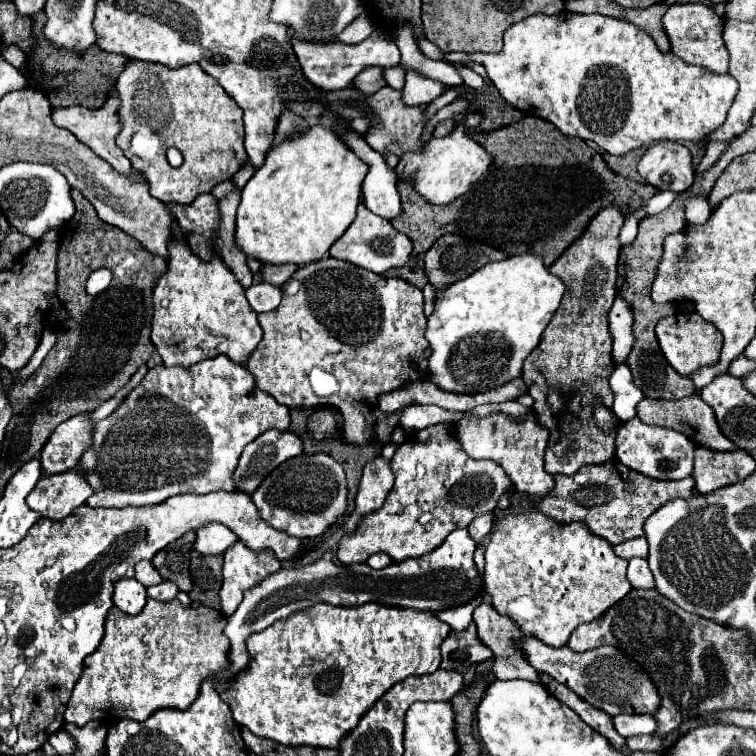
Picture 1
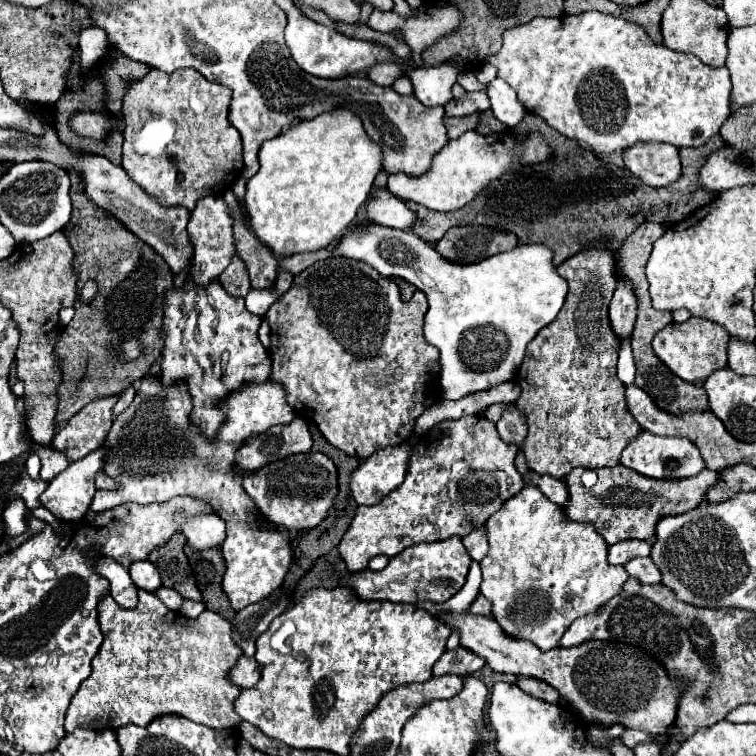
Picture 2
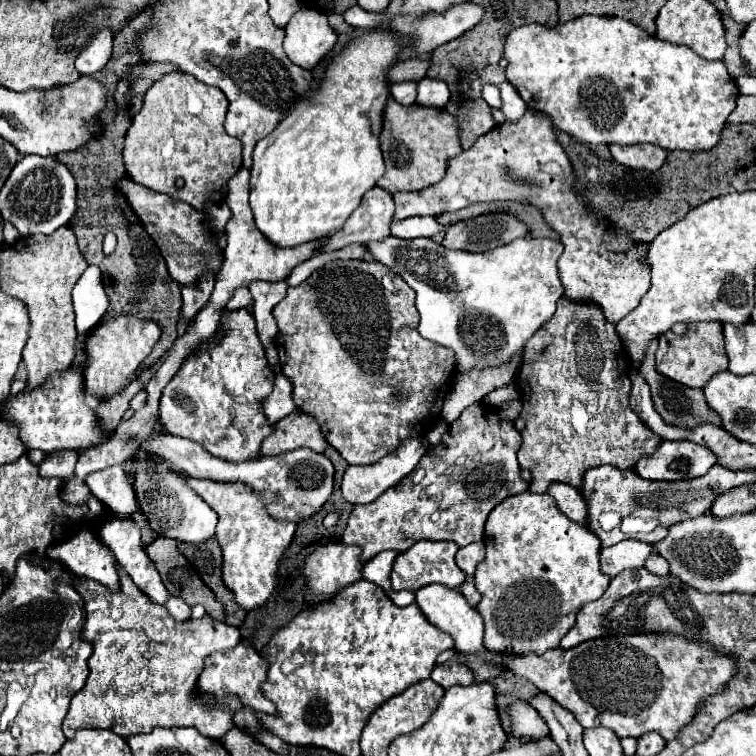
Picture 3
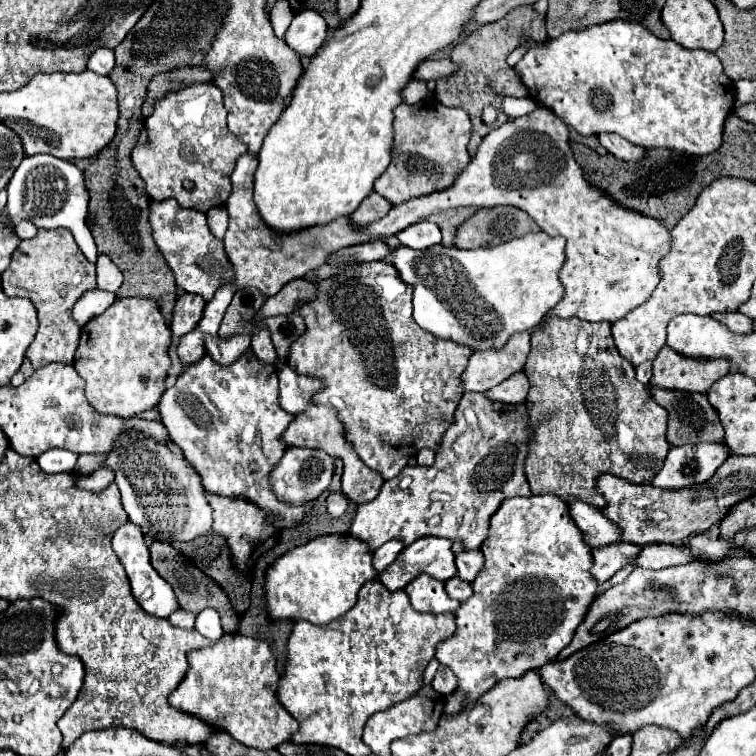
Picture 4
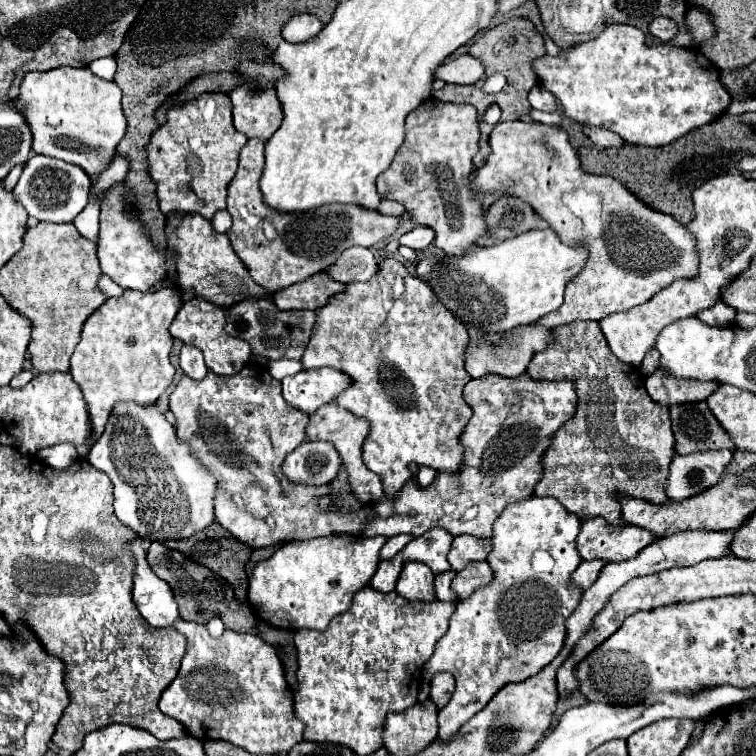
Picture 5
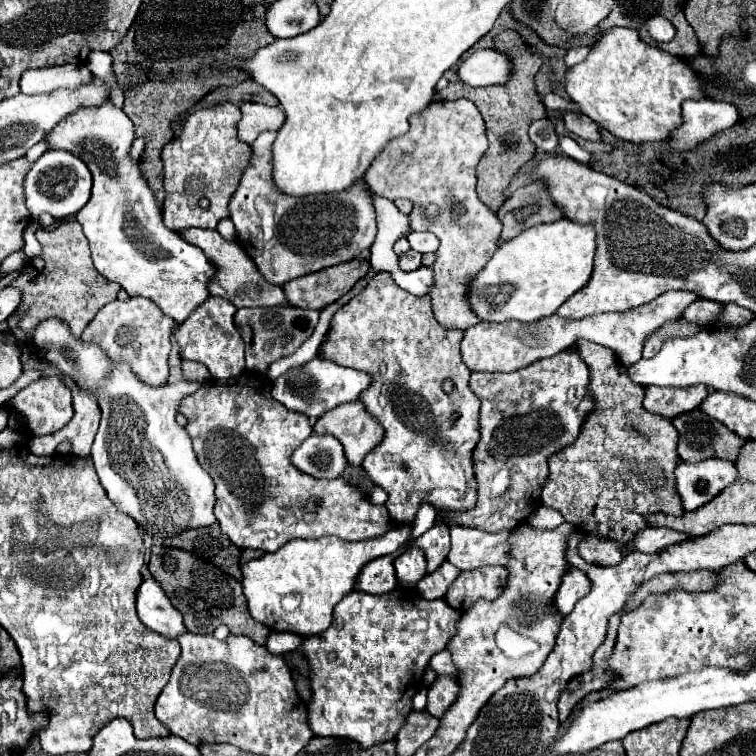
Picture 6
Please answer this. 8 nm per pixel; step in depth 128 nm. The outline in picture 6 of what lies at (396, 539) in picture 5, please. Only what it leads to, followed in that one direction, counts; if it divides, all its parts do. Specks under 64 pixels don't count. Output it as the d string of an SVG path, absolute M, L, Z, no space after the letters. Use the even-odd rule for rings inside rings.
M423 503L412 526L412 539L416 539L428 531L435 524L436 517L437 512L435 508L427 503Z

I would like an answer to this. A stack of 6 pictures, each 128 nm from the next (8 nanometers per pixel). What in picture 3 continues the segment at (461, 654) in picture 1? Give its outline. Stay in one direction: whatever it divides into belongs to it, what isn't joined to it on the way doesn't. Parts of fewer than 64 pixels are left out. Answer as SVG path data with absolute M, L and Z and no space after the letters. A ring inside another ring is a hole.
M452 658L444 664L438 664L432 670L432 680L448 690L456 684L464 684L464 686L472 684L474 682L474 672L466 664L458 664L458 658Z

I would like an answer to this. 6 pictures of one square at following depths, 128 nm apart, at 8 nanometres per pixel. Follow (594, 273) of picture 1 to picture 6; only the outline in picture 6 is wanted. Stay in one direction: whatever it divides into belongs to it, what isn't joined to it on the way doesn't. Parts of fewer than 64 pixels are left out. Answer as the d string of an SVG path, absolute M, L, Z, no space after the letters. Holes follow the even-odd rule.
M578 340L574 344L580 358L586 362L590 370L590 384L588 392L594 400L594 412L586 416L576 442L568 448L562 448L552 458L548 458L550 474L542 488L542 504L548 508L558 510L566 522L574 524L578 532L596 532L600 536L612 536L620 542L630 542L636 532L646 528L646 516L654 512L662 514L684 514L680 496L676 494L674 482L674 468L678 464L678 432L672 426L672 420L664 416L650 414L644 410L644 388L634 384L628 378L626 368L616 360L610 348L600 344L592 344L590 340Z

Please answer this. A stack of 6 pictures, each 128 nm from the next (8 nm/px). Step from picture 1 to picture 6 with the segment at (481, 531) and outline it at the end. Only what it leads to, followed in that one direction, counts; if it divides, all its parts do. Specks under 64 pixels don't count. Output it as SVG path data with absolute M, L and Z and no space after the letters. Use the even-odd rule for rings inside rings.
M484 566L470 572L462 572L450 584L444 600L460 612L468 610L480 598L494 600L502 592L506 578L508 578L508 572L504 566Z

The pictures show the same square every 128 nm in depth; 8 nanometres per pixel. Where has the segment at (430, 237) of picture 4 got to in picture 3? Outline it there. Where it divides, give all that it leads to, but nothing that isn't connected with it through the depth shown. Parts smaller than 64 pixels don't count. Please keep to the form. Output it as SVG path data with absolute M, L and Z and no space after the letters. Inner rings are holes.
M408 218L408 220L392 220L390 232L398 238L430 238L438 234L442 226L434 218Z

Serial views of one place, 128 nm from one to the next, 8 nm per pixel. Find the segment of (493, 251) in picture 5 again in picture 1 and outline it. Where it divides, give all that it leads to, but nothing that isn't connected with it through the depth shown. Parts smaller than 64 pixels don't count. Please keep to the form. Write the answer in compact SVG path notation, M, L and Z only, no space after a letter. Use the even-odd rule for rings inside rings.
M360 200L360 204L358 204L356 220L350 224L350 228L330 248L332 258L346 260L346 262L350 262L354 266L372 270L376 274L382 274L388 268L402 268L402 266L410 266L410 268L420 266L422 268L418 258L412 258L410 252L412 252L410 238L400 234L398 230L394 230L392 224L388 220L384 220L382 216L376 216L374 212L368 212L364 200ZM520 254L502 262L490 262L468 276L468 280L454 282L436 300L434 312L428 318L426 340L432 348L432 354L428 358L430 380L438 388L456 394L478 394L512 382L522 374L522 362L540 342L544 328L548 326L562 300L562 294L562 280L552 276L542 264L542 258L532 254Z

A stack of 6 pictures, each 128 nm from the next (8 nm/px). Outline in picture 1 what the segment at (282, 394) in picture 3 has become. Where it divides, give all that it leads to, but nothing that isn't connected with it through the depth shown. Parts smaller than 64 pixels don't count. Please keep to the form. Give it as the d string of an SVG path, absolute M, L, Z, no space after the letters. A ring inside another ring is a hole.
M220 354L214 360L204 360L196 366L164 366L158 364L146 372L142 382L130 390L120 406L104 420L94 424L92 444L82 454L76 470L84 474L92 486L92 496L86 500L92 508L124 508L152 506L176 494L210 494L218 490L234 490L232 474L238 466L242 448L256 440L266 430L286 432L290 412L272 394L260 390L246 366L228 360ZM236 542L224 554L222 588L220 588L220 612L230 616L248 588L262 582L266 576L278 572L282 564L270 552L252 552L244 542Z

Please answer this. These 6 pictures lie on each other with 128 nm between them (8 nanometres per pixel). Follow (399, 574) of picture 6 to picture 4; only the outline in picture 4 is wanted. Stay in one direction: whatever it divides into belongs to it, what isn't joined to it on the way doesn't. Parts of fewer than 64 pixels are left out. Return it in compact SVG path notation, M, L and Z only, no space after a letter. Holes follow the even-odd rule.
M418 576L404 588L408 594L412 608L418 612L434 612L434 614L454 614L456 608L460 608L458 600L452 600L448 592L444 592L444 582L432 578L432 576Z

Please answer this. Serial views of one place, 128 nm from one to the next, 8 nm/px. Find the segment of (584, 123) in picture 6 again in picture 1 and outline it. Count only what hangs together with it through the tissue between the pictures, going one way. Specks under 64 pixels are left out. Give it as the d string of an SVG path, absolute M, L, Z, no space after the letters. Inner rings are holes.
M658 142L638 162L638 172L658 190L684 192L694 182L690 150L678 142Z

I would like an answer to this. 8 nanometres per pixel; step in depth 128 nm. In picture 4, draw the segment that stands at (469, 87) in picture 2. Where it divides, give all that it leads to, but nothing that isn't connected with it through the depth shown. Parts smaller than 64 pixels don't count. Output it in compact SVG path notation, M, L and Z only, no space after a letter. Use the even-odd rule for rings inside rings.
M502 96L502 110L508 118L516 118L522 114L528 114L536 108L536 102L532 98L506 98Z

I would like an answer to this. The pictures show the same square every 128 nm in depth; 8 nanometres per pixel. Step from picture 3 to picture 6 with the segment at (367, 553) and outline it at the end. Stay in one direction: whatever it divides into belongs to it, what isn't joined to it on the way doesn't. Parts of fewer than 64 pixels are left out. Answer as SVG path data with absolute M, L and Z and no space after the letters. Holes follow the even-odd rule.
M564 350L556 356L536 360L510 374L474 372L470 388L482 402L480 442L472 454L478 500L472 510L440 512L440 522L484 532L502 532L516 528L538 510L542 506L540 490L548 478L548 456L576 440L584 416L594 406L586 386L588 368L576 350Z

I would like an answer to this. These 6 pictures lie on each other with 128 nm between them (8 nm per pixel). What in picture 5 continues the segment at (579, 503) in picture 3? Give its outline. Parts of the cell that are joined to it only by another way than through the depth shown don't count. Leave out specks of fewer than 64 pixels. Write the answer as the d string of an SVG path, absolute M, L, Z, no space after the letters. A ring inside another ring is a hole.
M596 516L580 522L576 548L584 560L604 558L610 562L620 562L634 558L652 540L654 536L648 530L636 526L614 526Z

